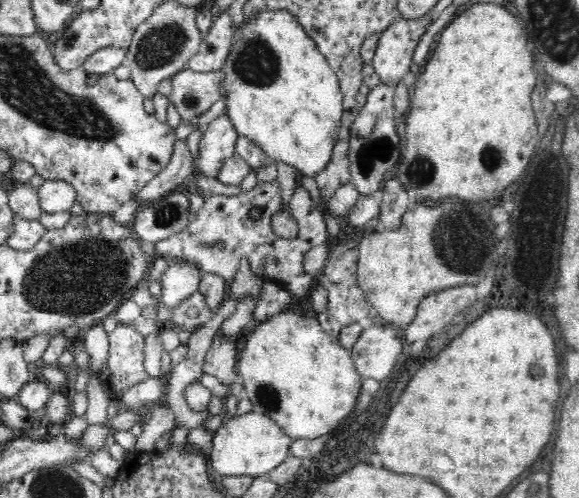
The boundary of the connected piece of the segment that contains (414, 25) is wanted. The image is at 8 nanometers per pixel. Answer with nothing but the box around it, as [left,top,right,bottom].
[371,14,430,84]

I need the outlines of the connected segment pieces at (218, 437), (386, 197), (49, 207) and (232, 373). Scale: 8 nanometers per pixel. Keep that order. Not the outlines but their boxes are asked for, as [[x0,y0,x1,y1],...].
[[207,410,293,477],[379,178,408,229],[37,179,75,214],[202,335,240,386]]

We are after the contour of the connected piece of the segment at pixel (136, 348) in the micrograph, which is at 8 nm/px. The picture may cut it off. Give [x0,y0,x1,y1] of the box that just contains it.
[108,325,147,394]

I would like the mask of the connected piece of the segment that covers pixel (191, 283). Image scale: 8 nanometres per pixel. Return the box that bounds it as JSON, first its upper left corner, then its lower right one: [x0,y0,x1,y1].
[159,260,202,310]

